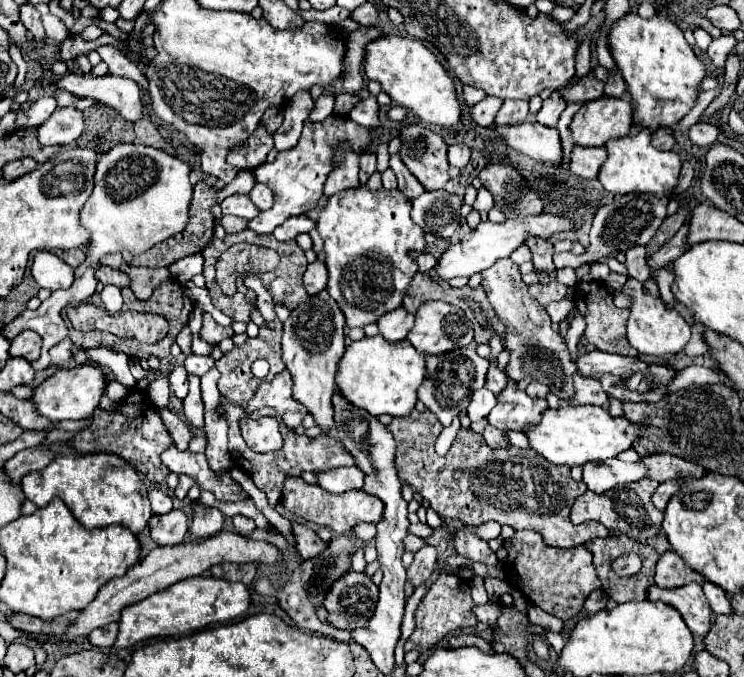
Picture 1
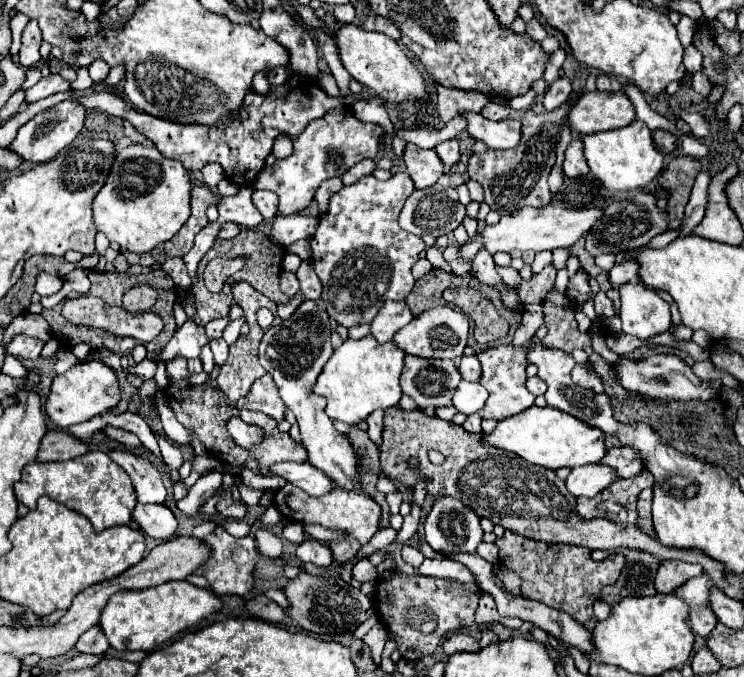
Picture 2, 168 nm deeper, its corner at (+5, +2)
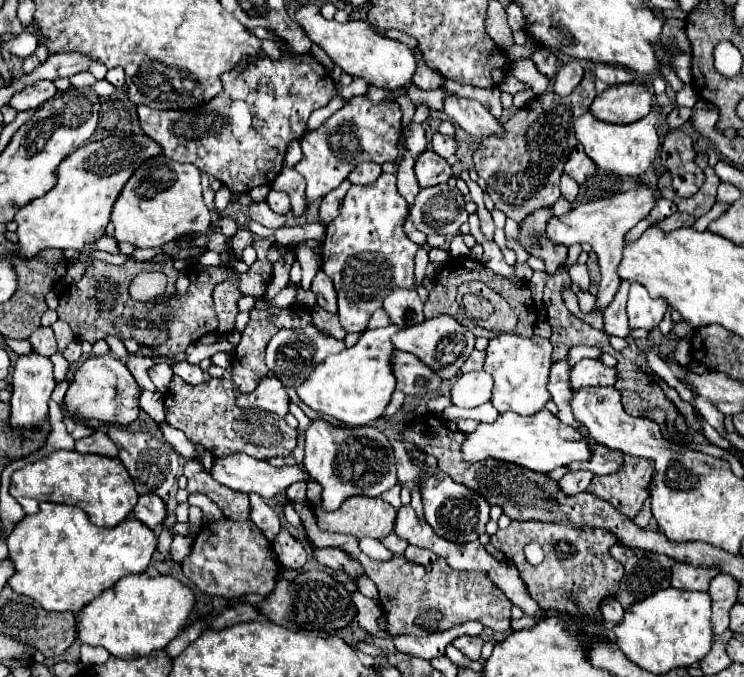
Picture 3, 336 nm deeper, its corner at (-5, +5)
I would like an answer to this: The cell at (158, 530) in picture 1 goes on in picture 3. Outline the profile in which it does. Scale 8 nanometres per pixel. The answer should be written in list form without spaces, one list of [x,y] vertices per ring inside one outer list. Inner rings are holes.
[[[142,495],[132,513],[138,521],[142,521],[150,529],[154,529],[154,527],[160,527],[166,521],[166,503],[160,497]]]

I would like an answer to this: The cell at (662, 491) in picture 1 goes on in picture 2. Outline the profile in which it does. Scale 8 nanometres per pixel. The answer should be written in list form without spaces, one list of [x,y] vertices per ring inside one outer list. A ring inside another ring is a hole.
[[[646,488],[638,496],[638,516],[640,516],[640,520],[650,518],[650,506],[652,506],[652,490]]]

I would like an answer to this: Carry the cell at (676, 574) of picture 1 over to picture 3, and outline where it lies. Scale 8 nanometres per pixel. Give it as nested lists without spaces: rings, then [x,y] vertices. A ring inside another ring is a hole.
[[[674,563],[672,587],[684,591],[708,591],[708,583],[720,571],[716,567],[696,567],[688,563]]]

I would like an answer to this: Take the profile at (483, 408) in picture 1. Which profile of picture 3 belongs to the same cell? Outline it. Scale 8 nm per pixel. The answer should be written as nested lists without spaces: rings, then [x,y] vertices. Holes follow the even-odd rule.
[[[484,371],[464,373],[452,387],[452,403],[458,407],[478,407],[490,401],[492,383],[492,377],[488,377]]]

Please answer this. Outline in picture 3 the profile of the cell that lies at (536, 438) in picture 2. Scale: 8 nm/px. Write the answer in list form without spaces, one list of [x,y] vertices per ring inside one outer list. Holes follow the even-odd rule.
[[[546,407],[528,417],[508,411],[504,415],[498,415],[494,423],[480,423],[474,433],[466,435],[462,453],[464,461],[482,461],[486,457],[494,457],[540,473],[550,473],[552,469],[570,465],[574,461],[588,461],[594,455],[588,437],[584,437],[578,427],[564,425]]]

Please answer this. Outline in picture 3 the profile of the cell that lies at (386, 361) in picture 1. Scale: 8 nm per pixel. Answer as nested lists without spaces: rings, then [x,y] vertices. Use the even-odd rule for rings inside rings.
[[[392,325],[382,329],[368,329],[354,347],[346,347],[340,355],[328,357],[322,365],[318,365],[312,377],[302,383],[296,393],[298,397],[312,407],[314,411],[328,415],[332,419],[340,419],[350,427],[372,425],[378,417],[382,417],[386,405],[396,391],[394,377],[394,345],[390,337],[396,333]]]

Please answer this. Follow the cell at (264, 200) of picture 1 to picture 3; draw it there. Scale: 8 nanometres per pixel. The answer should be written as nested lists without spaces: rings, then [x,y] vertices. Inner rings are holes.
[[[272,189],[268,199],[266,199],[266,203],[270,205],[272,211],[276,211],[280,215],[286,215],[290,211],[290,197],[286,193],[282,193],[282,191],[274,191]]]

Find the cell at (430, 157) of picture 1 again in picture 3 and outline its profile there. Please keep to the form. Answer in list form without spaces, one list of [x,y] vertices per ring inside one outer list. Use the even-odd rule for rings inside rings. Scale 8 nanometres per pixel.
[[[426,149],[416,159],[416,179],[420,187],[432,187],[438,183],[446,183],[452,177],[452,167],[446,159],[436,155],[432,149]]]

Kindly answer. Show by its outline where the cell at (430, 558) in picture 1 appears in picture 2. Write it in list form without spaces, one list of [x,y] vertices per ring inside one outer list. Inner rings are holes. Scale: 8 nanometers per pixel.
[[[402,546],[402,560],[414,568],[418,568],[424,562],[422,552],[416,546]]]

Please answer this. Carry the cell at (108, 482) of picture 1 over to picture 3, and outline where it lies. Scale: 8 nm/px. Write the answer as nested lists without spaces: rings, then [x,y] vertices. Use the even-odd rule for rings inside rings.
[[[54,451],[46,459],[18,469],[12,475],[10,495],[24,507],[26,515],[34,515],[40,501],[70,503],[84,509],[90,521],[98,527],[116,527],[130,517],[138,501],[134,481],[118,459],[104,455],[80,455],[76,451]]]

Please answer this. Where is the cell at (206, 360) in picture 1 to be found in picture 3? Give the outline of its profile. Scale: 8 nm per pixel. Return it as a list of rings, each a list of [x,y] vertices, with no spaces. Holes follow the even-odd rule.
[[[180,361],[180,363],[176,363],[174,367],[174,373],[176,375],[180,375],[186,383],[202,383],[204,381],[204,371],[200,369],[200,365],[190,365],[190,363],[186,363],[186,361]]]

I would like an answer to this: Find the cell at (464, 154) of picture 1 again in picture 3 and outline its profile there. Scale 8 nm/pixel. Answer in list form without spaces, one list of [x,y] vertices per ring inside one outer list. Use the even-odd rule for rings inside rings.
[[[436,133],[434,139],[432,139],[432,149],[434,149],[440,157],[450,159],[450,157],[456,155],[456,151],[458,151],[458,141],[456,141],[456,137],[446,137],[446,135],[442,135],[442,133]]]

